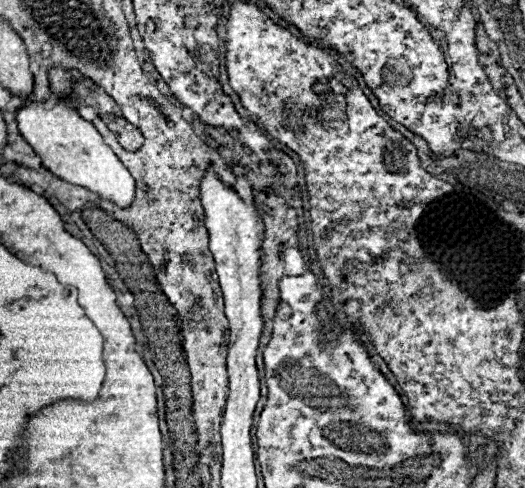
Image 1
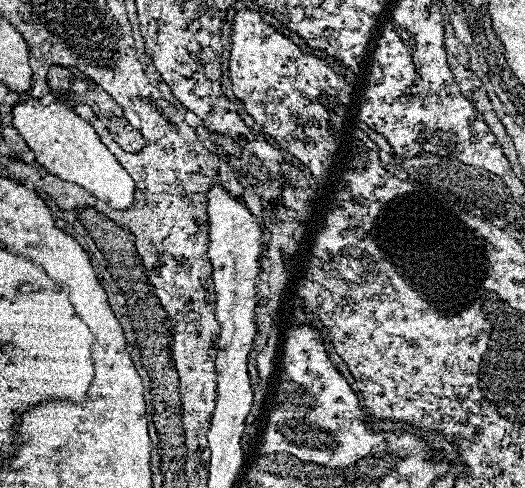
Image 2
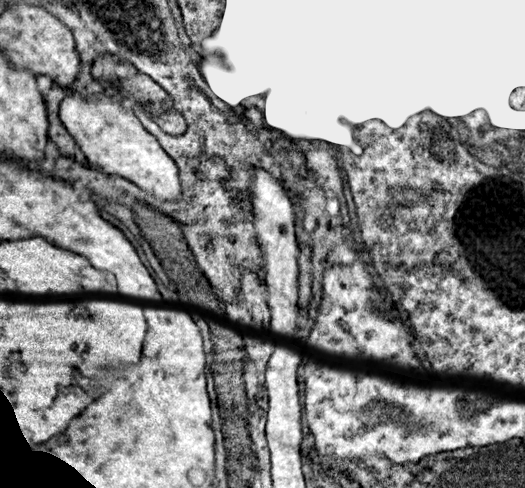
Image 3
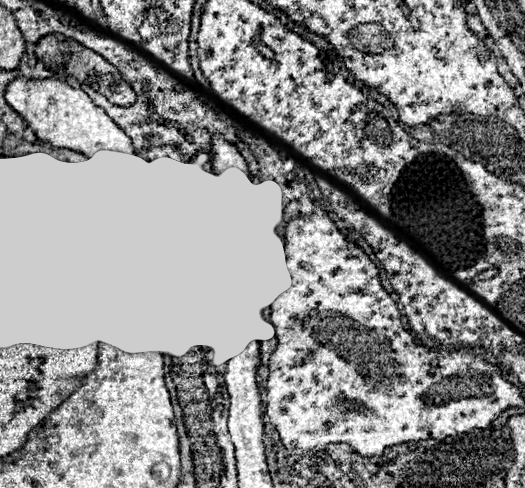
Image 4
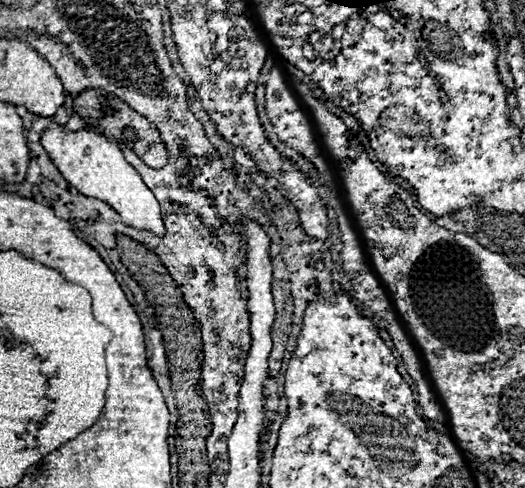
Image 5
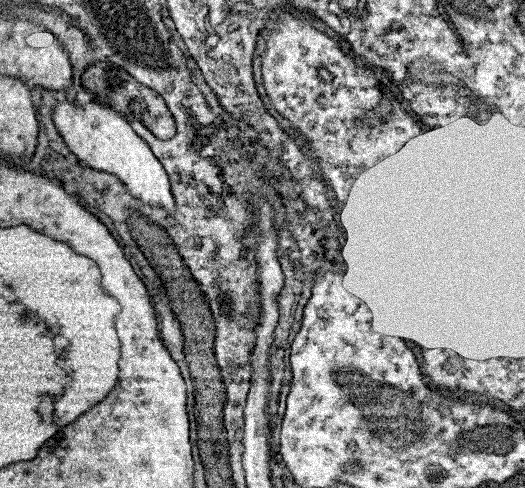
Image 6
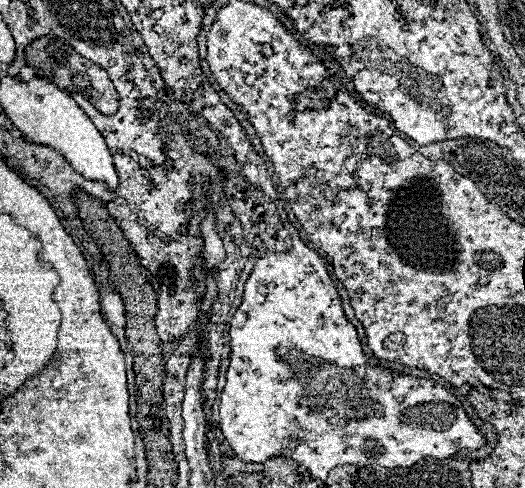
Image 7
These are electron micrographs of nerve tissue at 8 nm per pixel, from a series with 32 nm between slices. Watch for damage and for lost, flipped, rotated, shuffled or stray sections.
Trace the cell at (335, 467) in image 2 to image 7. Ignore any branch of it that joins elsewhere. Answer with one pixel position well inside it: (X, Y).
(298, 387)

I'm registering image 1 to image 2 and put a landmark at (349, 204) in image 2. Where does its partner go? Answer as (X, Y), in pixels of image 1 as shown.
(393, 208)

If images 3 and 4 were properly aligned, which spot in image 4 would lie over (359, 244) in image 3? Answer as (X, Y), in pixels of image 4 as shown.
(316, 195)

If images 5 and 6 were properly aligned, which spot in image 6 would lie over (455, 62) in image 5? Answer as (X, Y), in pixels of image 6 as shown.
(475, 14)

